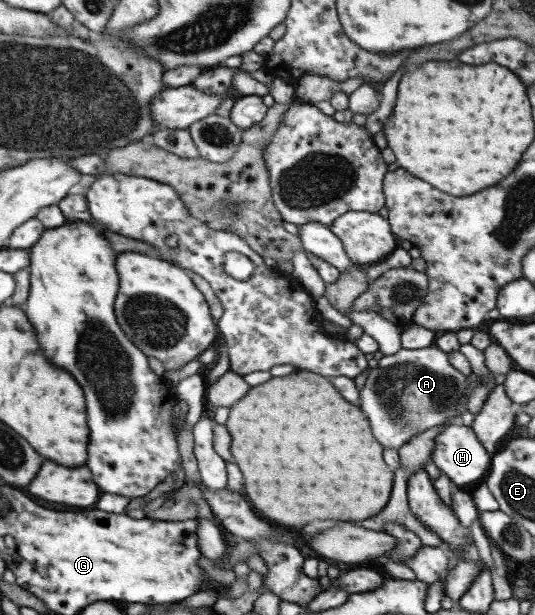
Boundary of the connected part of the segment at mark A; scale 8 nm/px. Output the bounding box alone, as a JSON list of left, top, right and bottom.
[357,344,468,450]

